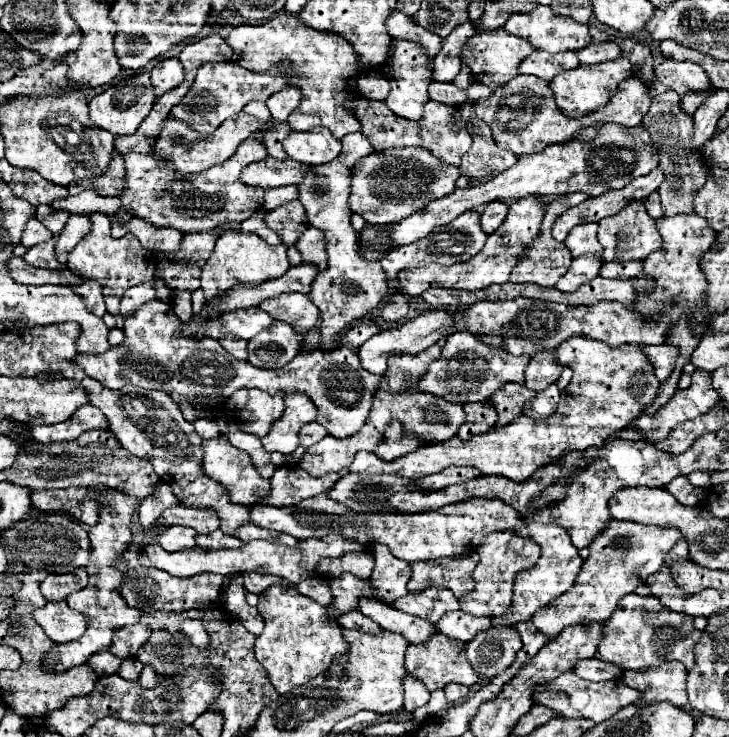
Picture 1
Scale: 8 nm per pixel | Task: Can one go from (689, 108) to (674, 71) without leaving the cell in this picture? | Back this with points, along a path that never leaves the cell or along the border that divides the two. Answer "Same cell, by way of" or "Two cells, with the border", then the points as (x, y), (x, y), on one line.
Two cells, with the border (681, 97), (684, 94), (687, 94), (689, 91), (691, 91), (691, 89), (701, 90), (707, 89), (708, 86), (711, 86)

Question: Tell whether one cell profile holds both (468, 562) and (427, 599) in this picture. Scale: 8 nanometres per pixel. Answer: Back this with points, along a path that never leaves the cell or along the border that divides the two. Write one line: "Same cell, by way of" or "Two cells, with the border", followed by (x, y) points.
Two cells, with the border (409, 591), (416, 593), (421, 592), (426, 588), (430, 588), (430, 586), (446, 587), (450, 588), (450, 590), (454, 592), (454, 594), (459, 599)

